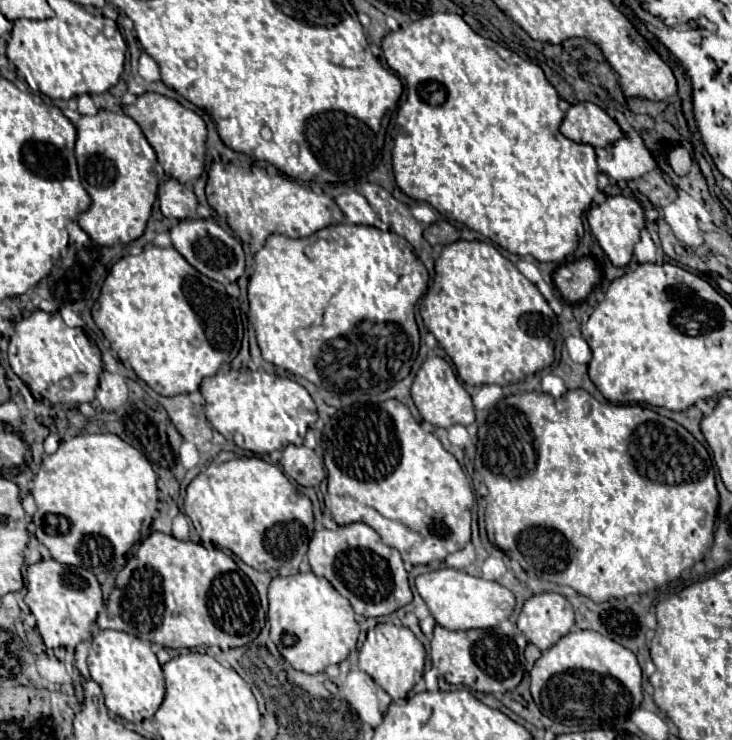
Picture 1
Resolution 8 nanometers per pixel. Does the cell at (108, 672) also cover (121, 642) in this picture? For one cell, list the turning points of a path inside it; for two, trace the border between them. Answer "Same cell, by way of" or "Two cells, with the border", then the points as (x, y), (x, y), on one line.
Same cell, by way of (106, 650)

